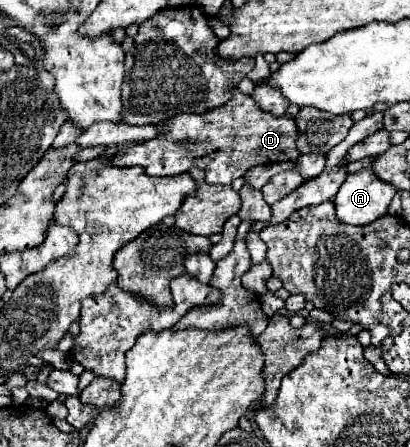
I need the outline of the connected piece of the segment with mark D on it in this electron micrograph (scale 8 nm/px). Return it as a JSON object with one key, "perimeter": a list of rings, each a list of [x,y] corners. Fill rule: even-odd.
{"perimeter":[[[234,92],[234,96],[224,106],[202,114],[182,112],[156,126],[160,128],[156,138],[110,156],[110,162],[128,166],[138,164],[150,176],[176,176],[188,172],[192,166],[198,166],[206,172],[208,184],[232,184],[232,180],[242,178],[252,166],[296,160],[300,156],[294,146],[298,136],[294,118],[274,118],[272,114],[258,110],[254,100],[240,92]]]}

